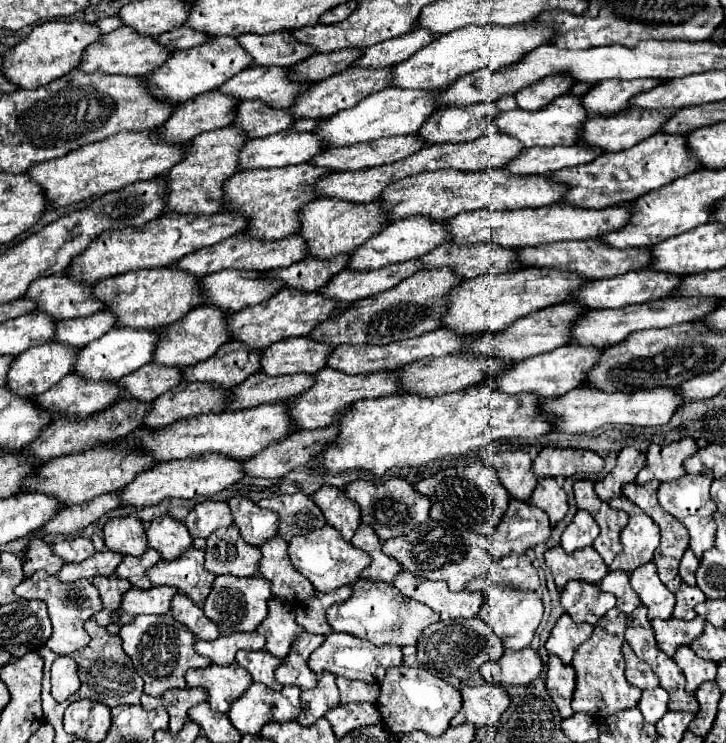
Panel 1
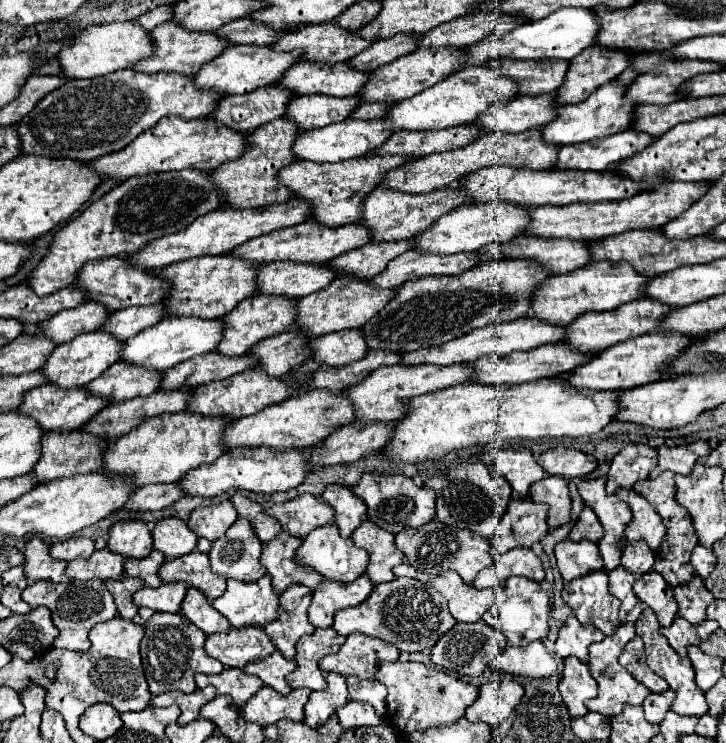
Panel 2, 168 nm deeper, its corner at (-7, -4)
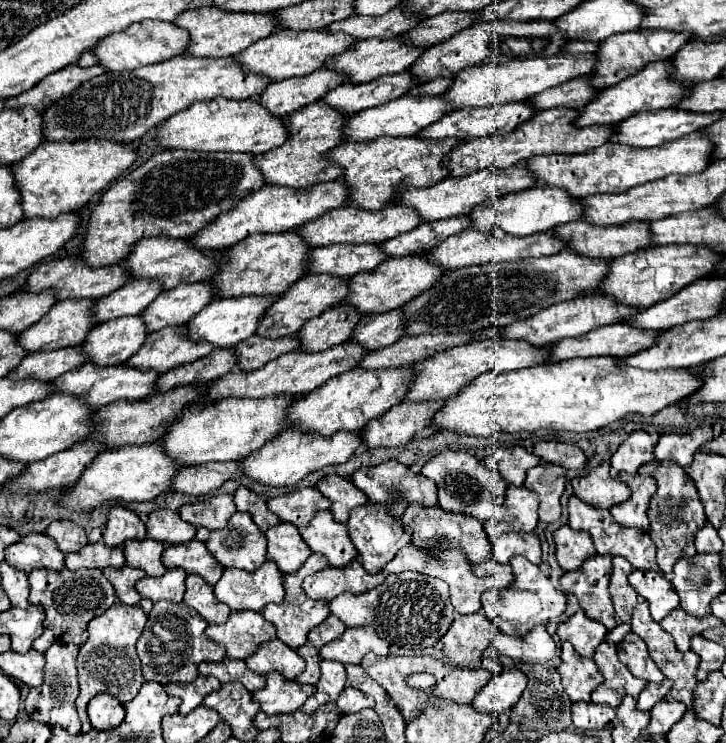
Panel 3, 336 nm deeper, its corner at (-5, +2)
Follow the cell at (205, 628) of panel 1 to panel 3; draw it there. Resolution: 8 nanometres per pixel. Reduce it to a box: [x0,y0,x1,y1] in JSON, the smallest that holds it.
[183,575,231,625]

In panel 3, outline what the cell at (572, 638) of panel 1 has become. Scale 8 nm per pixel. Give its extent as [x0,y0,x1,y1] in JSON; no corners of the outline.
[557,609,607,657]

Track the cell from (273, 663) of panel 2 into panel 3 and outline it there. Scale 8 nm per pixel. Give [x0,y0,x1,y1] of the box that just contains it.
[245,639,305,681]

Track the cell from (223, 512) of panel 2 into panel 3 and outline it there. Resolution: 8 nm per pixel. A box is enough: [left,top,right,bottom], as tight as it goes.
[179,495,237,531]

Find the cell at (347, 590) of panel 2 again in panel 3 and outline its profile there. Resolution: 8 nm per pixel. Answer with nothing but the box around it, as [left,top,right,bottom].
[303,561,385,601]

